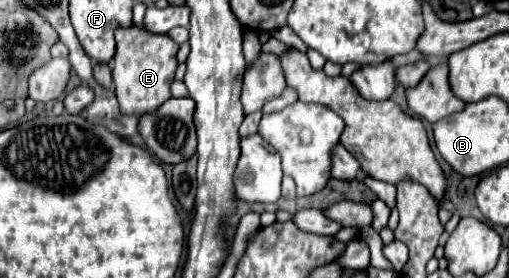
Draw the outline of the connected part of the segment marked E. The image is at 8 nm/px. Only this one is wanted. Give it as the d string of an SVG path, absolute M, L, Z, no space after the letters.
M136 26L120 28L116 32L116 54L114 54L114 66L112 66L112 78L114 78L114 94L120 104L120 112L126 116L144 116L152 114L162 106L162 102L170 100L170 84L174 80L176 72L176 52L178 44L172 42L168 36L156 36L148 34L146 30L140 30Z

